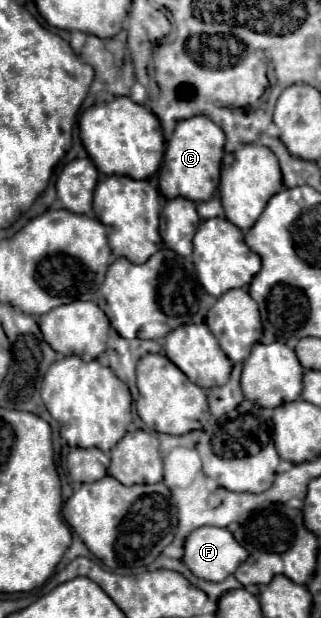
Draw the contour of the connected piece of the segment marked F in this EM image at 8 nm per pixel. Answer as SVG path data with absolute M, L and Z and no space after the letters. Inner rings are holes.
M199 527L185 539L185 555L183 563L191 569L191 573L205 581L223 581L247 559L247 551L235 541L229 529L223 527Z

